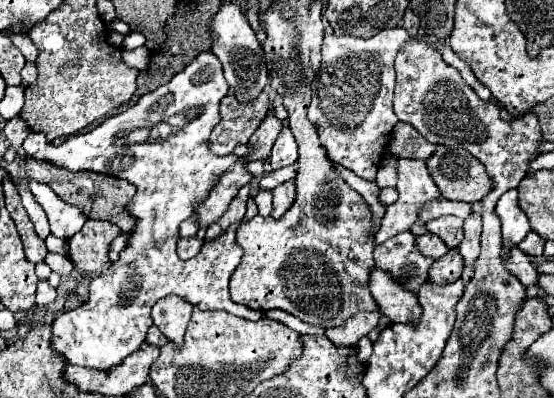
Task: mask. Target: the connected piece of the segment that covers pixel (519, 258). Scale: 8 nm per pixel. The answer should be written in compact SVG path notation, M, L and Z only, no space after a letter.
M512 247L510 249L510 255L502 255L502 263L504 267L514 275L518 277L518 281L528 287L528 285L534 285L538 281L538 273L534 269L534 261L532 257L528 257L526 253L522 253L518 247Z

